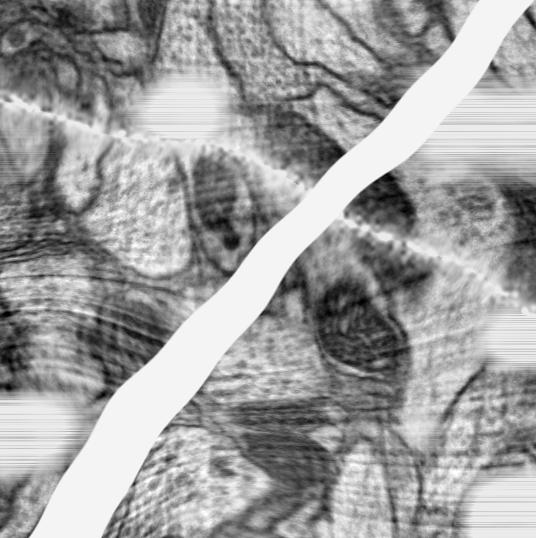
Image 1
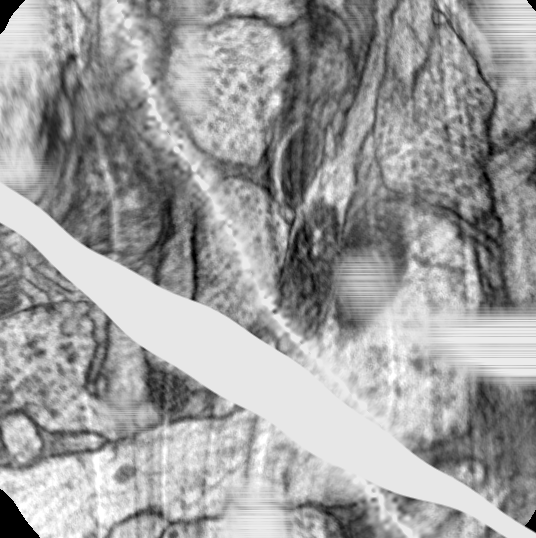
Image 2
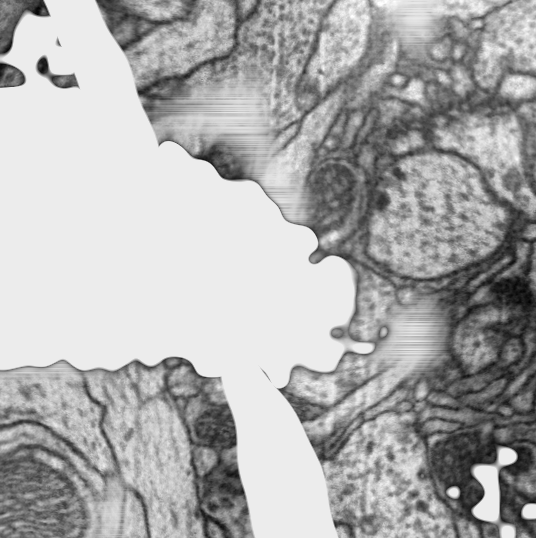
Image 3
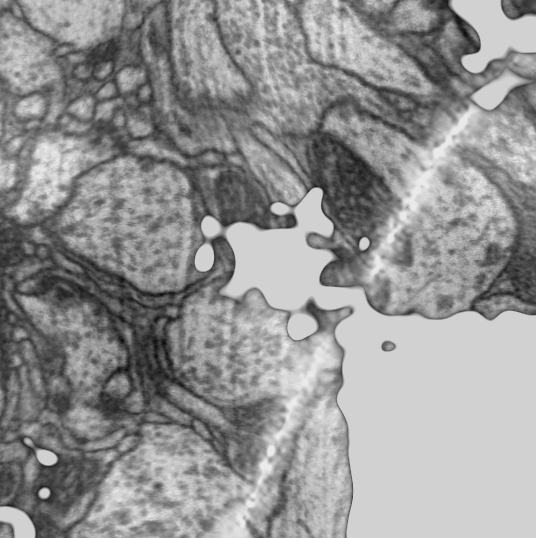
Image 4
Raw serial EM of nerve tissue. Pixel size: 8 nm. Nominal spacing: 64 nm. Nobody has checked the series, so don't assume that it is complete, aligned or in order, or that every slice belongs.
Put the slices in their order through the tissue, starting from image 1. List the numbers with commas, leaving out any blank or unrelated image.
1, 4, 3, 2

